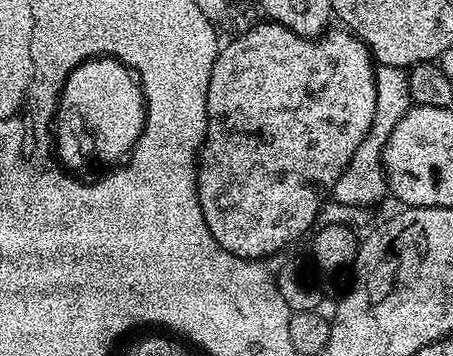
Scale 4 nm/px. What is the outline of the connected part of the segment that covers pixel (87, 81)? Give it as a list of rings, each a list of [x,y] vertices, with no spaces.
[[[88,64],[84,72],[76,72],[76,76],[70,76],[64,83],[54,117],[54,155],[69,173],[75,174],[80,168],[96,168],[96,160],[104,160],[104,156],[116,156],[116,152],[124,152],[124,148],[132,144],[132,136],[140,132],[140,84],[132,84],[132,76],[140,76],[140,72],[120,72],[120,68],[108,68],[108,64]]]

